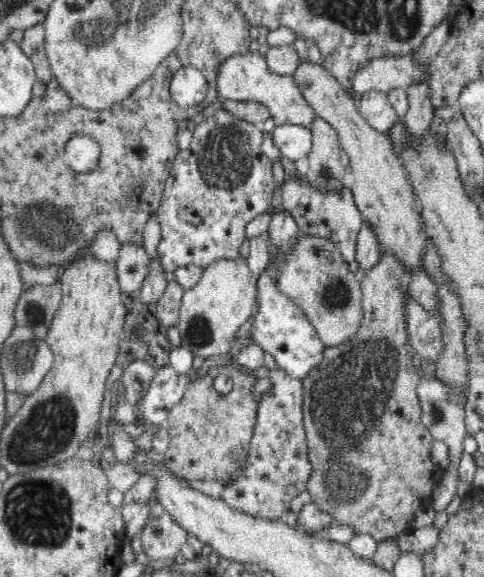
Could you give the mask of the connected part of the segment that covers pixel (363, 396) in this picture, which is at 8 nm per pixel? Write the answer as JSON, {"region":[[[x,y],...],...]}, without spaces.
{"region":[[[382,250],[376,266],[372,266],[370,270],[364,270],[359,277],[362,291],[362,322],[359,332],[356,332],[356,335],[345,344],[327,347],[318,366],[315,366],[302,380],[302,414],[305,426],[305,441],[308,447],[307,455],[312,465],[312,473],[309,474],[307,488],[310,488],[308,494],[310,494],[311,500],[314,500],[317,507],[334,520],[333,526],[352,527],[355,535],[370,534],[374,540],[380,542],[385,539],[396,540],[404,530],[412,529],[414,512],[420,510],[420,508],[425,508],[424,504],[430,502],[428,496],[432,494],[433,490],[430,490],[430,488],[434,486],[434,480],[432,480],[434,463],[431,459],[431,446],[434,438],[421,419],[422,405],[420,405],[419,395],[416,392],[421,372],[412,365],[412,358],[416,354],[407,340],[408,333],[406,333],[403,308],[404,296],[401,288],[399,288],[400,283],[408,280],[405,266],[400,265],[400,262],[396,261],[390,253]]]}

